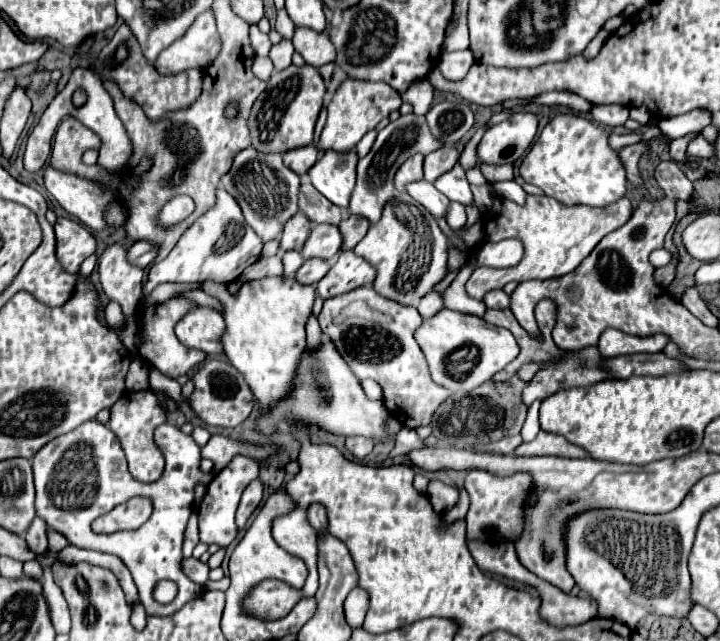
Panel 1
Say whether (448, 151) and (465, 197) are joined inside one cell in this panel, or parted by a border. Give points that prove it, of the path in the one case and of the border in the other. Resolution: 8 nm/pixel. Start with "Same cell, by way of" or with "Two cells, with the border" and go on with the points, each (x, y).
Two cells, with the border (434, 183), (435, 180), (439, 178), (439, 176), (445, 175), (445, 172), (449, 172), (449, 170), (452, 170), (459, 163)

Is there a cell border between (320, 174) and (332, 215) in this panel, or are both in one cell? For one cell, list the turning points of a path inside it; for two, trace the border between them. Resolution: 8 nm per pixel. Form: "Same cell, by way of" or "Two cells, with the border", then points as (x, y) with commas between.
Two cells, with the border (306, 175), (310, 178), (310, 183), (330, 203), (333, 203), (334, 207), (342, 208), (344, 211)

